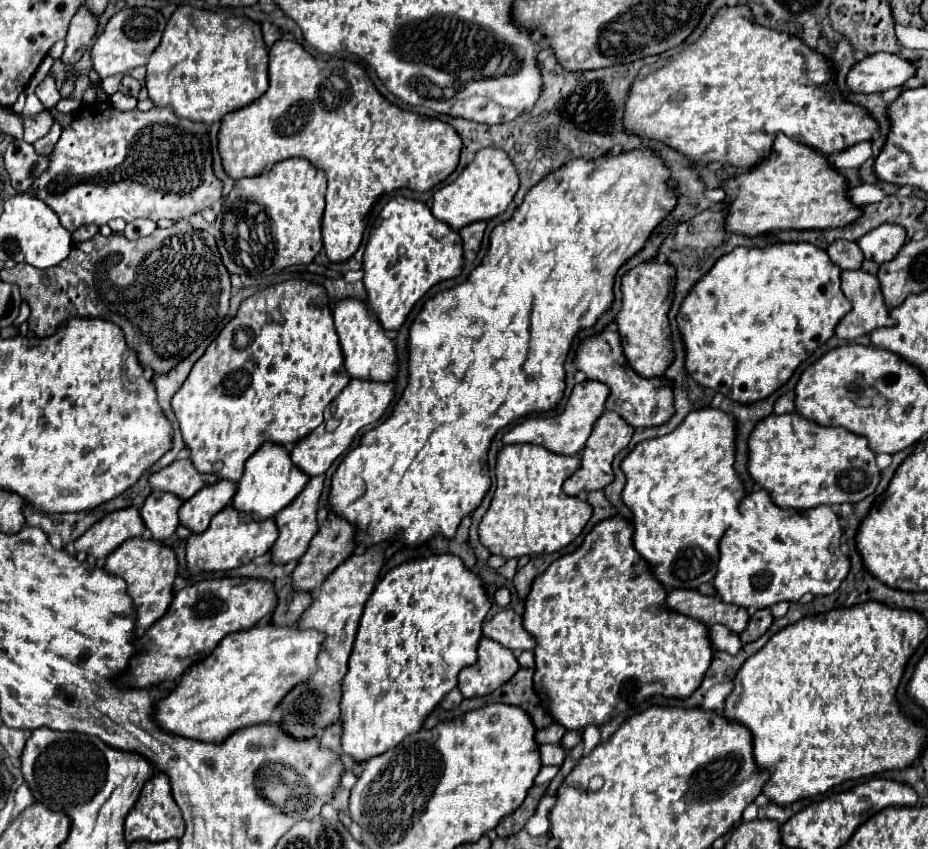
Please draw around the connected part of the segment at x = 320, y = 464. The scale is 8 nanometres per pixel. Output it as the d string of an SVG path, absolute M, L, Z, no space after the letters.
M352 379L342 389L342 393L326 407L324 423L318 429L314 429L314 433L306 435L302 441L298 441L298 445L292 447L294 465L300 467L310 477L326 473L326 469L352 445L354 435L362 427L366 427L382 417L382 413L394 399L394 389L396 389L396 383L392 383L392 381L380 383L380 381L354 381Z

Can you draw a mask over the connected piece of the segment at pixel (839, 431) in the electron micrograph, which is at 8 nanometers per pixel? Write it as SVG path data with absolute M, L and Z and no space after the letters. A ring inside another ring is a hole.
M798 413L770 415L762 419L750 437L750 461L748 471L756 483L760 483L782 509L814 509L818 505L858 503L872 495L880 483L880 469L876 465L876 453L868 447L866 437L850 433L842 427L824 427Z

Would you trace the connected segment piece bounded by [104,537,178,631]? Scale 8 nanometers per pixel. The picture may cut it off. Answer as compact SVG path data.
M134 537L124 541L108 559L104 565L106 571L120 575L128 585L128 595L134 599L136 613L138 613L138 631L146 631L150 625L154 625L170 607L174 597L174 579L178 573L178 559L172 547L154 541L154 539L142 539Z

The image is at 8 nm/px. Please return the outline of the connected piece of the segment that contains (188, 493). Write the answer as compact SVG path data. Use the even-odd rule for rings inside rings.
M178 459L172 465L160 469L150 477L150 487L158 491L168 491L180 499L190 499L202 487L216 483L218 477L198 473L190 459Z

